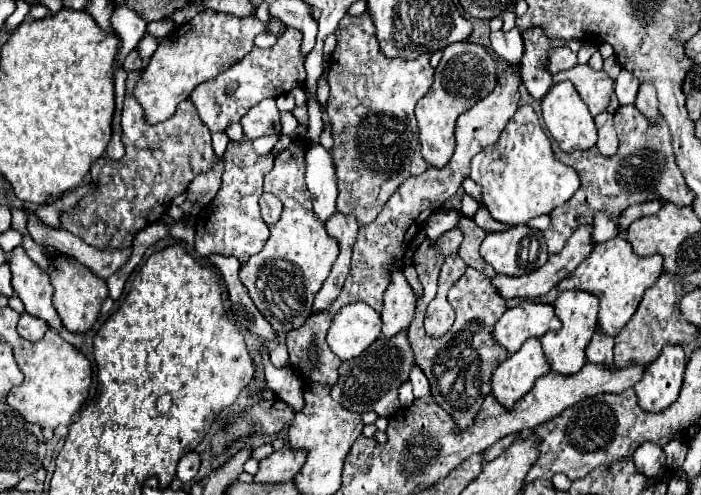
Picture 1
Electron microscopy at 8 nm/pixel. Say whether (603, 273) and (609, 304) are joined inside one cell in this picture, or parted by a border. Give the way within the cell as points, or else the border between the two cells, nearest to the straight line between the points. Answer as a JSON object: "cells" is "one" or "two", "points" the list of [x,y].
{"cells":"one","points":[[596,274],[596,284],[611,289]]}

